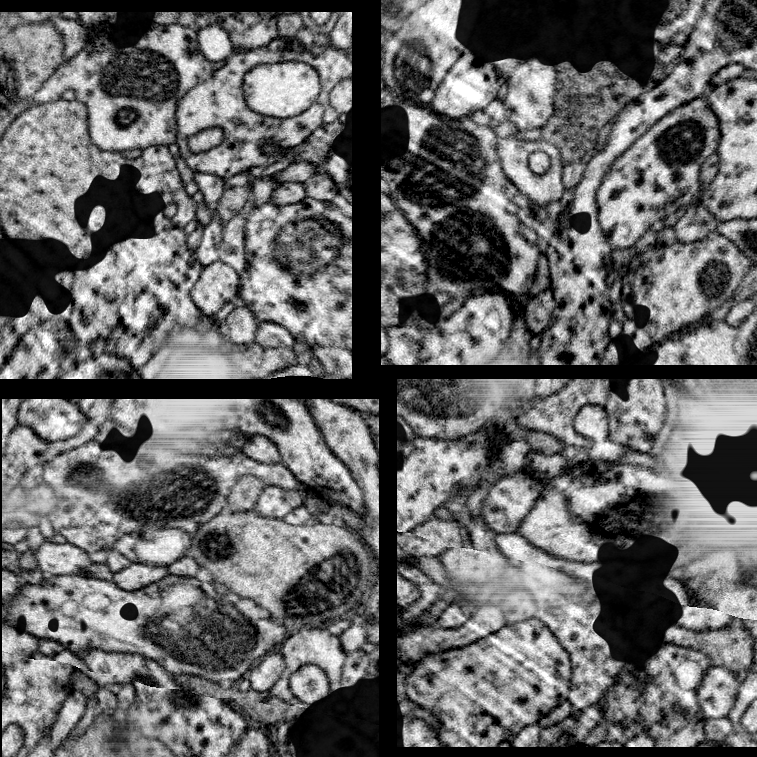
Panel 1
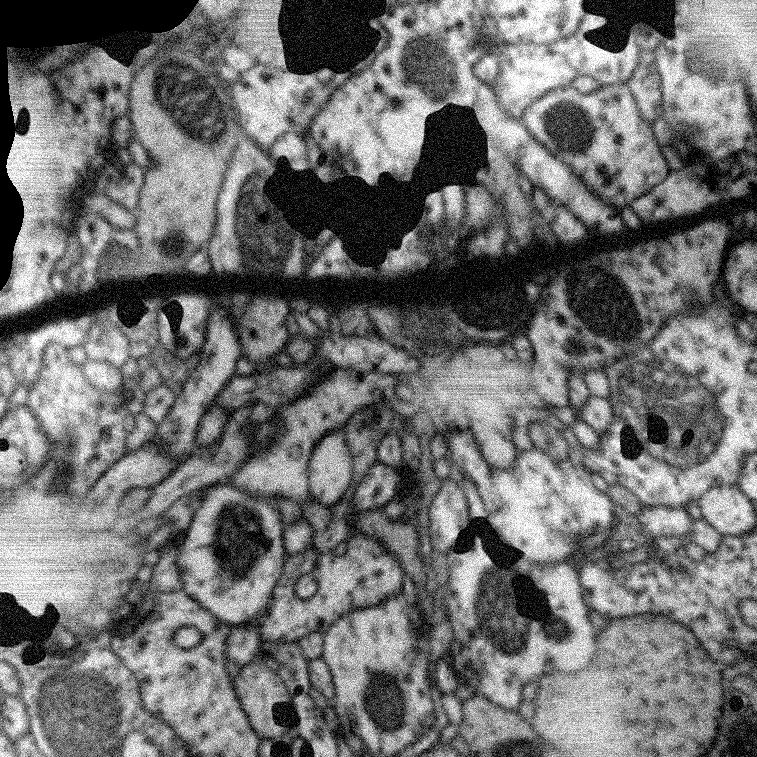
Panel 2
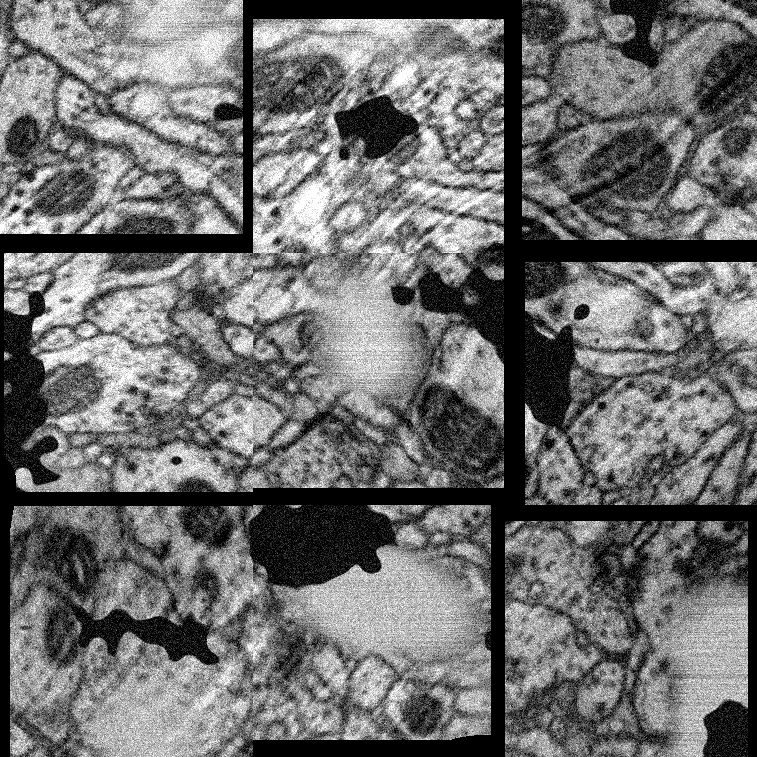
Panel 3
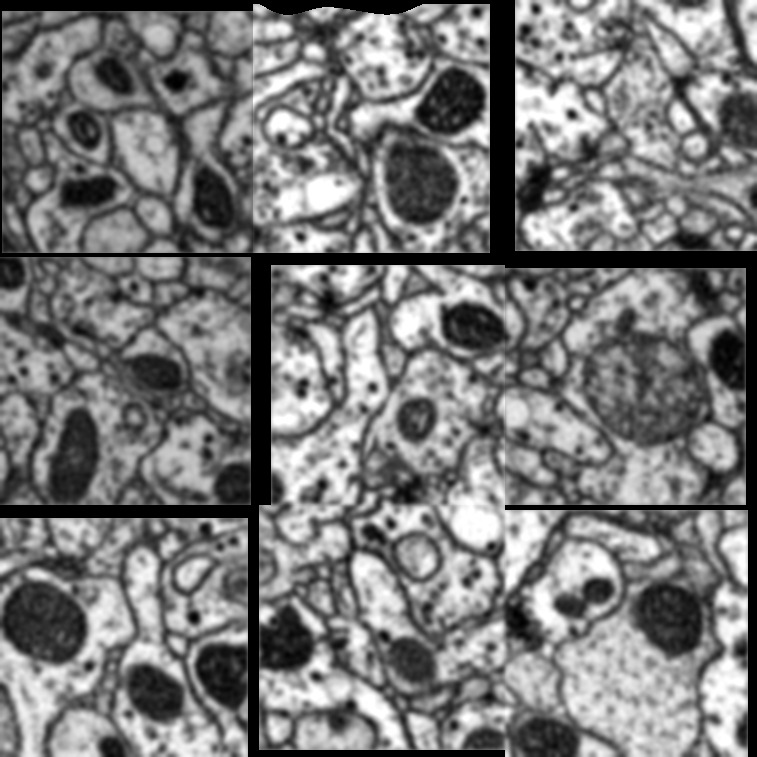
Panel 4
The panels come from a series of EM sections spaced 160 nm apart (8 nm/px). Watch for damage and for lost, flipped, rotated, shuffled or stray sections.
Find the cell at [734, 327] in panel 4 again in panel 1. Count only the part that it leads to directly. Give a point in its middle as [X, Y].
[240, 327]

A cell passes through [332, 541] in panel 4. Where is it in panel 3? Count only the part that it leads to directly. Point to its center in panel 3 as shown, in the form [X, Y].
[231, 258]

